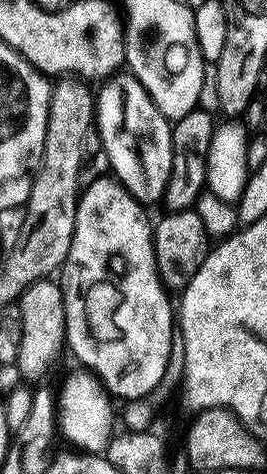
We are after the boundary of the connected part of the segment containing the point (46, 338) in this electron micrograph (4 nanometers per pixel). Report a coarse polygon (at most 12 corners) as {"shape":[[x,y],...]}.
{"shape":[[35,282],[19,302],[20,379],[36,384],[67,340],[63,287]]}

